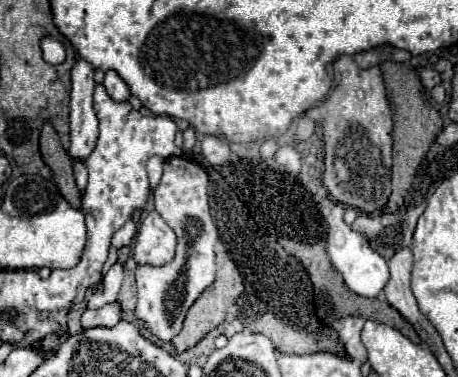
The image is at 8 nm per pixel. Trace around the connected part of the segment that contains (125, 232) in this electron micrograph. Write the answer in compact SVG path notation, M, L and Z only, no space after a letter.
M135 210L133 216L129 218L129 222L125 222L125 226L119 228L119 230L113 234L113 242L111 242L111 244L113 244L115 248L121 248L121 246L129 246L129 244L131 244L133 234L135 234L135 230L137 230L137 222L141 220L141 216L143 216L143 210Z

